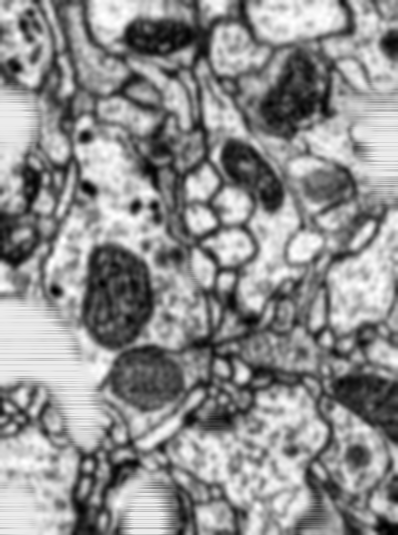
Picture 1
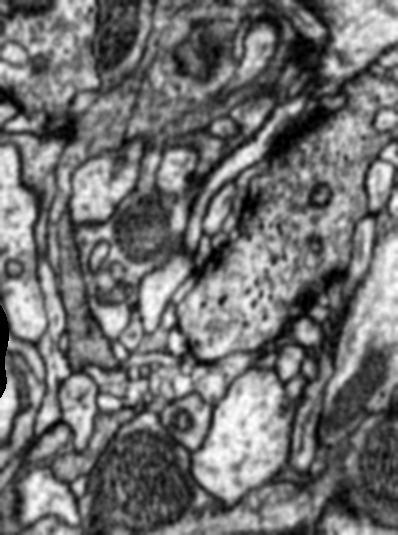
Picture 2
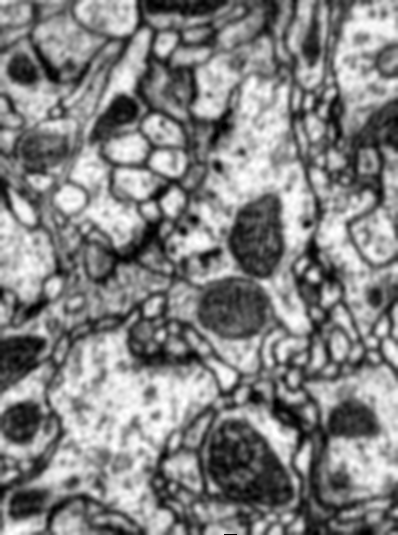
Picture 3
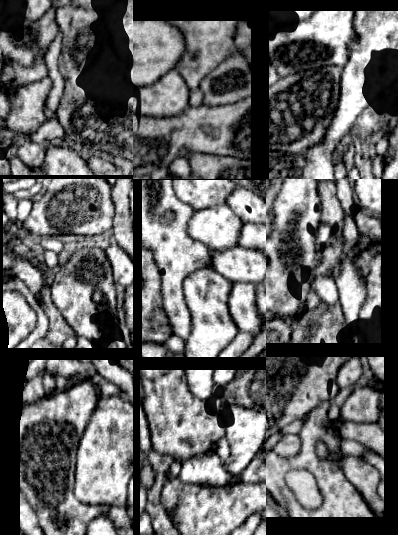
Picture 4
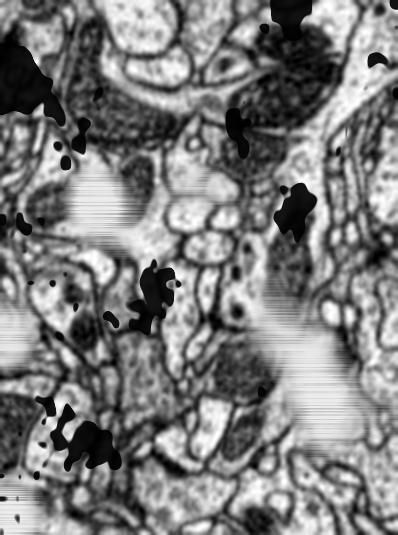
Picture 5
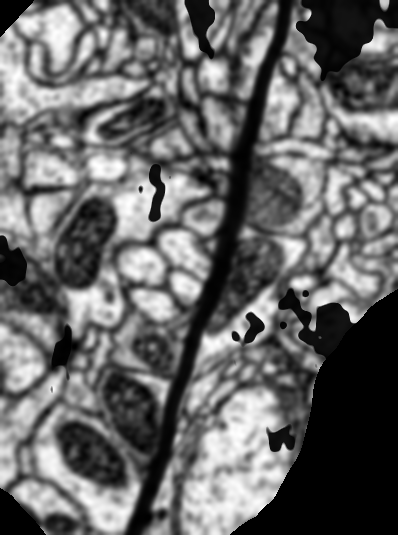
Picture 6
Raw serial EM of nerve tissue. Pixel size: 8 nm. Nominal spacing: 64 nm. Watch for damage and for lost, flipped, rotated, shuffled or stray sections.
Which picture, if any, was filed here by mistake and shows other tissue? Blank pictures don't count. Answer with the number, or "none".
2

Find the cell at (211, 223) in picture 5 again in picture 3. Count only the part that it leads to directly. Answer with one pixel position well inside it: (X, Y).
(165, 163)

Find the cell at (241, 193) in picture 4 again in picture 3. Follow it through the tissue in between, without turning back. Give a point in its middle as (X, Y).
(162, 131)

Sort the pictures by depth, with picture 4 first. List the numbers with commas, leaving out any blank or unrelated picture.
4, 5, 6, 1, 3

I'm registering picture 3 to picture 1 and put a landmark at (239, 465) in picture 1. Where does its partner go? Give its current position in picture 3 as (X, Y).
(147, 409)

